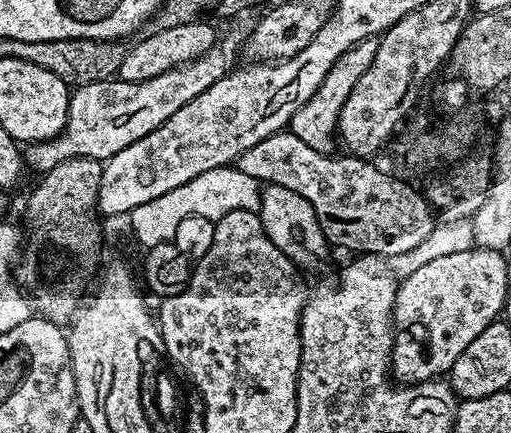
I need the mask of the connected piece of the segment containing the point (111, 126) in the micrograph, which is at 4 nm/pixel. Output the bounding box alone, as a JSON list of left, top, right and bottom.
[23,36,239,175]

